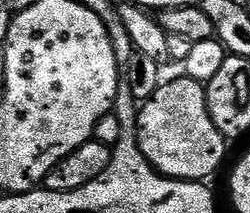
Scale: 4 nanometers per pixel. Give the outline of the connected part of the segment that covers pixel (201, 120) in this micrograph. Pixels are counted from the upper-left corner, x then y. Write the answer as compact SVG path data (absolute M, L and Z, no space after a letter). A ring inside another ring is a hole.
M179 77L161 82L160 88L149 99L143 100L140 116L136 119L135 142L139 143L141 153L148 159L148 164L155 167L162 175L170 179L185 181L204 181L207 175L212 175L224 163L224 154L229 144L224 135L215 127L207 108L207 93L205 84L187 77Z

